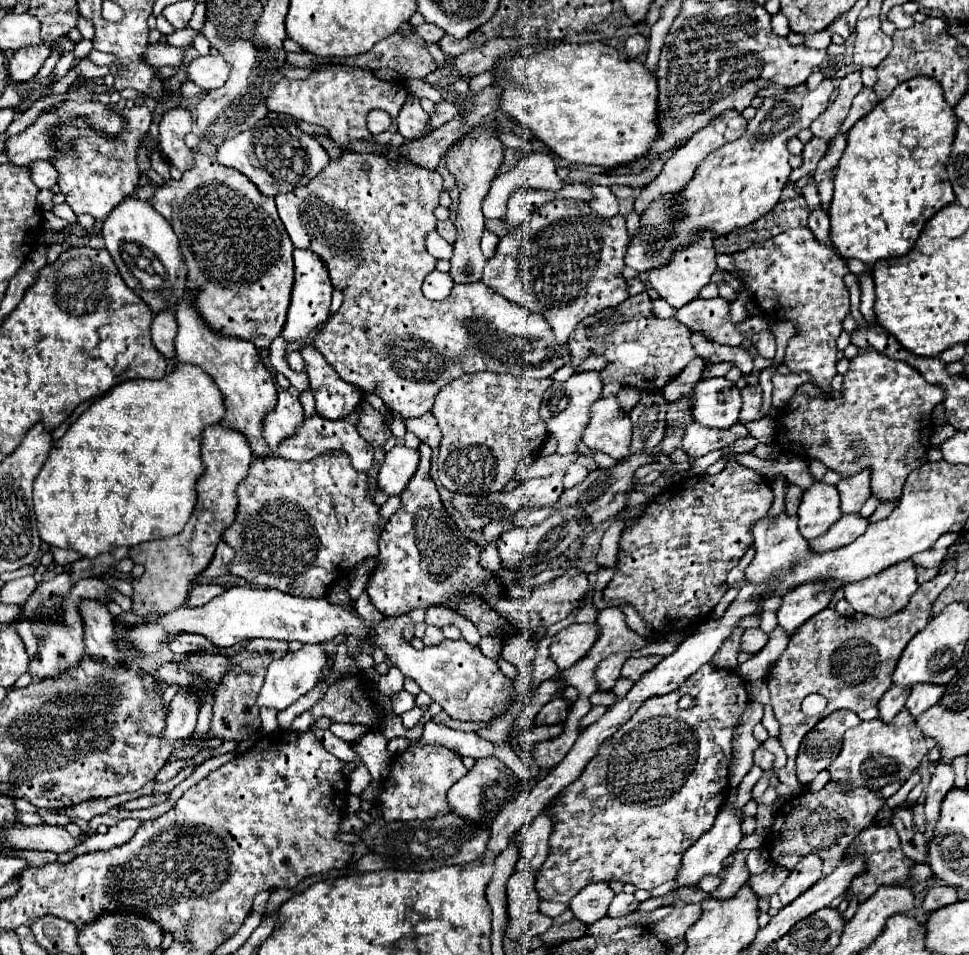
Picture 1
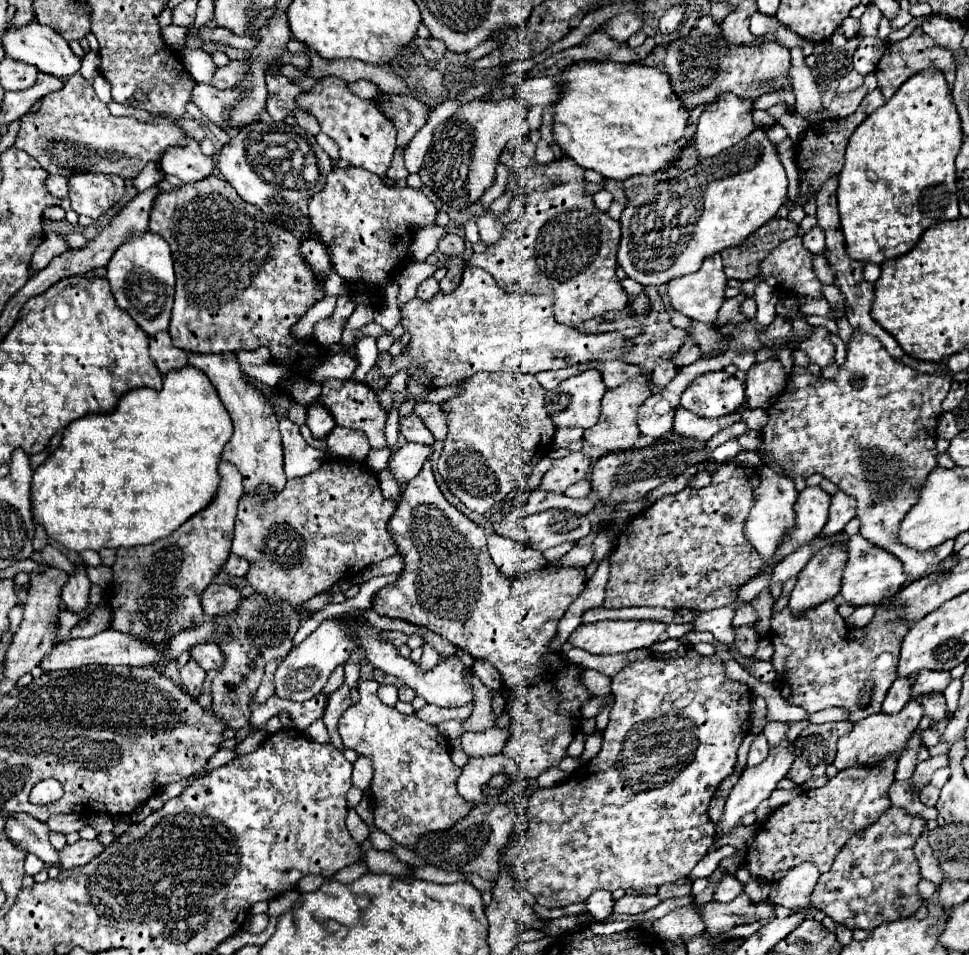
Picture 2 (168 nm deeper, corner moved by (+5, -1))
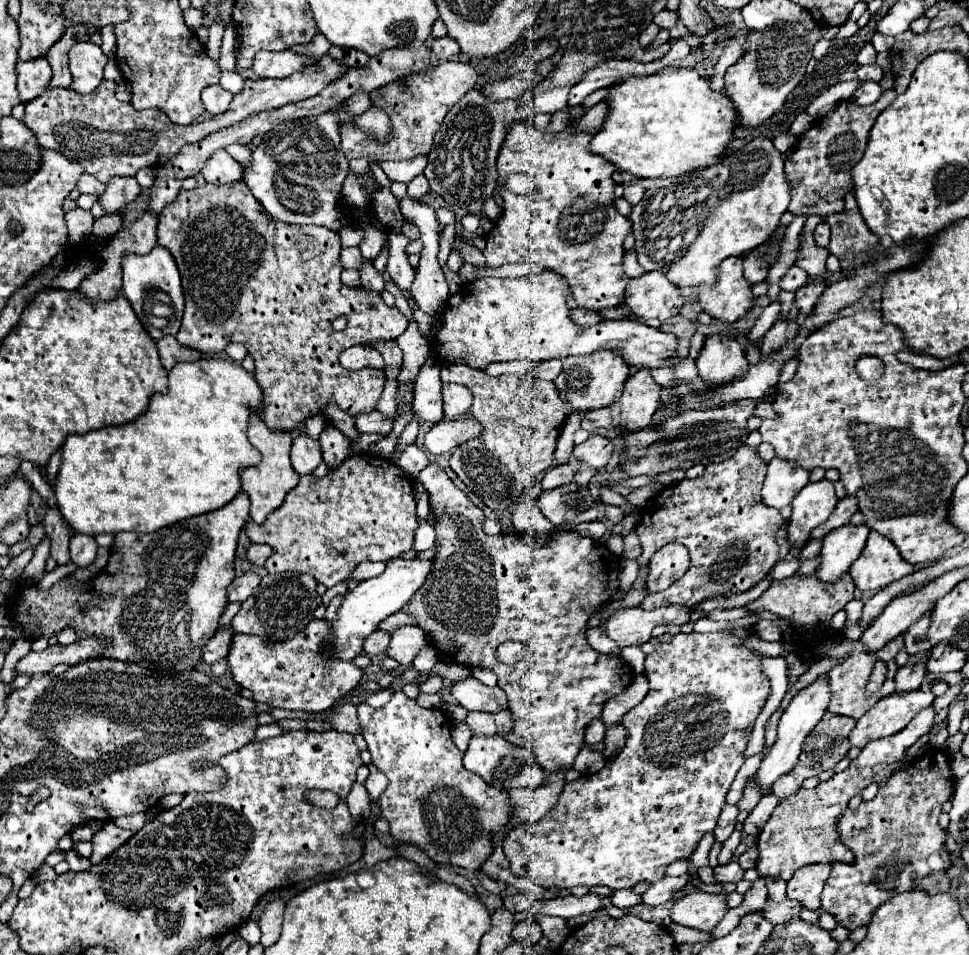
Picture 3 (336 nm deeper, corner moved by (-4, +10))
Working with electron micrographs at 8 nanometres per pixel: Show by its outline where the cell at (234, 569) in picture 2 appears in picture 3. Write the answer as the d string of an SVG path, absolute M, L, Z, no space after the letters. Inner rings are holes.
M253 543L253 545L247 549L247 559L249 559L251 563L263 567L271 553L273 553L273 551L271 551L269 545L257 545L257 543Z

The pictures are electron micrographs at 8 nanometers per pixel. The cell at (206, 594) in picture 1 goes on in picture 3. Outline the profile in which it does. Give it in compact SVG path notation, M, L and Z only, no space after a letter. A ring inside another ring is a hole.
M249 571L241 577L235 577L235 581L229 585L229 601L245 601L253 593L253 589L259 585L261 577L255 571Z

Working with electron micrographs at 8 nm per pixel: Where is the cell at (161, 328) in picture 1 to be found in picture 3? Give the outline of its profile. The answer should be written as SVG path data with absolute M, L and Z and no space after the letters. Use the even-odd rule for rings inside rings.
M163 337L161 341L157 341L157 351L159 351L159 359L161 359L161 363L163 363L163 367L165 367L167 371L169 371L175 363L201 359L201 353L199 353L199 351L179 345L175 337Z

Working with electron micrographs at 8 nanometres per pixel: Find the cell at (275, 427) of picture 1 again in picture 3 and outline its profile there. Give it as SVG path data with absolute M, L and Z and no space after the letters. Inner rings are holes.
M303 431L293 433L293 449L291 449L291 465L299 475L313 473L321 463L319 441L311 439Z

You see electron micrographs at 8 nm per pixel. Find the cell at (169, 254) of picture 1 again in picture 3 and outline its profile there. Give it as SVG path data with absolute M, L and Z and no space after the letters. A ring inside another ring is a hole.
M157 245L149 255L125 255L123 257L123 295L129 299L135 315L149 333L151 339L159 341L161 337L175 337L183 317L183 289L179 269L161 245Z

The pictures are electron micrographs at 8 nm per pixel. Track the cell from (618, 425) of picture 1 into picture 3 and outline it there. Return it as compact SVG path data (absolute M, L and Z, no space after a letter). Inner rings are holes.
M639 369L627 379L625 389L615 405L599 411L589 411L587 419L595 427L641 429L651 423L653 413L659 409L659 399L661 385L657 385L651 377L651 369Z

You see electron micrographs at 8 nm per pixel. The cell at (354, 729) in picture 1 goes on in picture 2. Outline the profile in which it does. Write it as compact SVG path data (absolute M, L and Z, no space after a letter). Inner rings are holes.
M360 680L360 702L350 706L338 722L338 732L346 748L372 758L374 778L374 824L392 840L404 846L414 846L422 832L444 830L458 822L474 808L474 804L460 800L456 780L460 768L450 760L450 744L436 732L436 726L420 718L404 716L378 698L376 680Z

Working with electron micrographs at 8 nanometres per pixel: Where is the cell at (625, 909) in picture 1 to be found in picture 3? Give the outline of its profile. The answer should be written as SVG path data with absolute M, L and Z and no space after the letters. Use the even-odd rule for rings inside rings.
M685 873L681 877L663 877L661 881L653 883L645 893L643 893L643 903L647 905L661 905L667 903L669 899L673 899L673 895L677 891L681 891L687 883L691 881L691 875Z

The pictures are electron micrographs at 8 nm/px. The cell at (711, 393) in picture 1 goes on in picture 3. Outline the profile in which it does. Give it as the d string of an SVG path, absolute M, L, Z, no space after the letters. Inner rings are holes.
M711 333L697 357L697 369L705 383L727 383L741 377L749 363L745 351L735 337Z

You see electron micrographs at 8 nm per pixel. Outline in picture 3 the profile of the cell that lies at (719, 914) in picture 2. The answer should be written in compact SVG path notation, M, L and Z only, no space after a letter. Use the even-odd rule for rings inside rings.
M785 899L783 903L773 903L767 901L767 905L761 909L761 913L771 921L771 923L787 923L791 919L797 919L801 913L801 905L793 899Z

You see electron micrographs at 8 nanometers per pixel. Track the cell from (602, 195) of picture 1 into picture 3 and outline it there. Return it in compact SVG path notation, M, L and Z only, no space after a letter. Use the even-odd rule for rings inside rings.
M625 185L625 199L631 203L631 205L637 205L637 201L641 201L645 189L641 185Z

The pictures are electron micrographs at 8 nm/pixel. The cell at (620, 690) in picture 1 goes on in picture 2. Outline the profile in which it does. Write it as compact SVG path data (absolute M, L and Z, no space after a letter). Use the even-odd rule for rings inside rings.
M595 731L592 735L587 737L585 741L585 747L582 755L580 756L580 761L583 764L588 763L601 749L602 737Z

